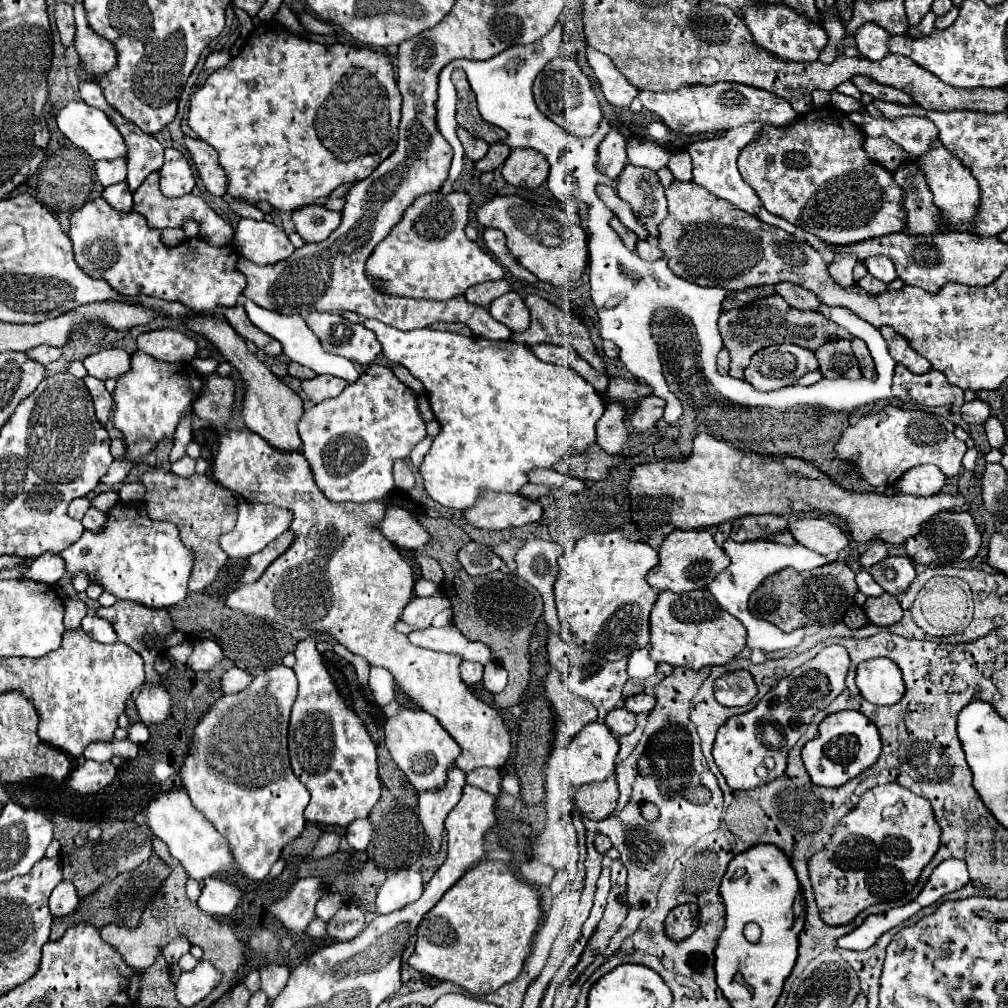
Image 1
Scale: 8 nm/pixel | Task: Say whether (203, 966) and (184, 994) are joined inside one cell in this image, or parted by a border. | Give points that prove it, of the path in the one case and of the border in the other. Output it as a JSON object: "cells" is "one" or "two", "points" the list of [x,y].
{"cells":"one","points":[[194,981]]}

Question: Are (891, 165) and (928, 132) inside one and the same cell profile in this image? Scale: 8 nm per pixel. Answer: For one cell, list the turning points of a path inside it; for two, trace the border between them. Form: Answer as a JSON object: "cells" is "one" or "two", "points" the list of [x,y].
{"cells":"two","points":[[864,137],[887,137],[894,141],[896,145],[900,145],[909,156]]}

